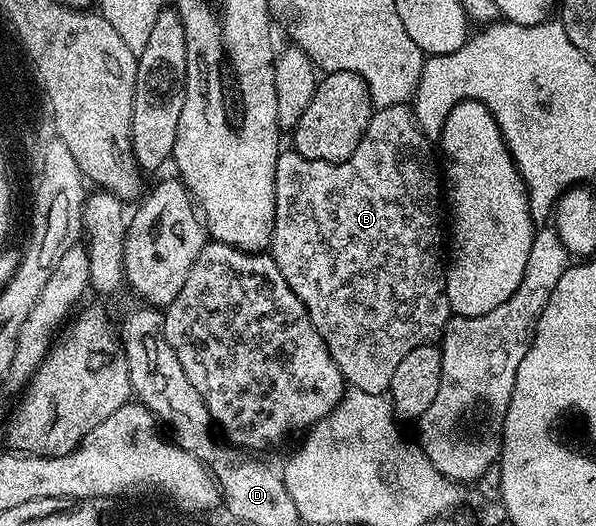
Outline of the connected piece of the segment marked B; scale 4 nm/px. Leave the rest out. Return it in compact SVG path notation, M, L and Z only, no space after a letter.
M409 105L404 106L389 106L383 110L375 109L374 115L370 117L368 128L364 132L364 136L360 140L360 144L356 148L356 152L352 152L352 156L348 156L348 160L343 162L325 162L324 160L308 160L304 156L300 156L292 148L286 148L281 151L276 160L276 216L274 217L274 231L272 232L272 240L268 247L268 253L274 259L276 268L280 268L280 276L284 276L284 280L288 280L288 288L292 288L292 292L296 292L296 296L304 304L304 308L308 312L308 316L312 320L312 324L316 328L316 332L320 332L320 336L324 340L324 344L328 344L328 352L332 352L332 360L336 360L336 364L340 368L342 377L353 389L363 390L364 392L372 392L373 394L386 394L390 388L392 380L392 372L396 372L397 366L400 365L400 360L404 360L404 356L408 356L408 352L412 352L412 348L424 346L433 343L435 339L441 335L446 329L446 325L450 323L452 311L448 304L448 296L446 295L446 266L444 258L442 262L442 214L444 218L444 186L440 181L440 166L434 163L434 154L430 151L432 146L431 139L427 138L420 127L418 120L414 116L414 111Z

